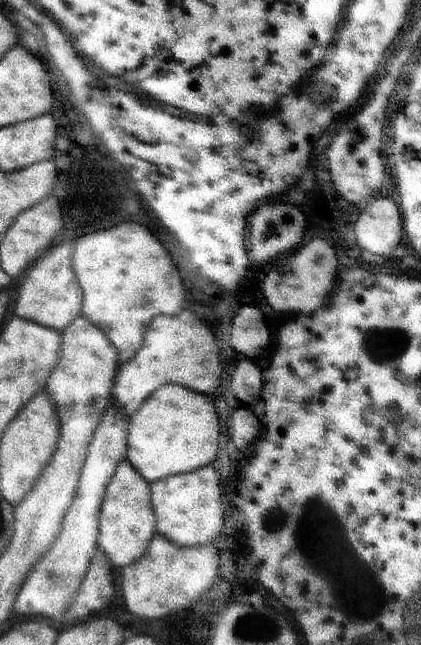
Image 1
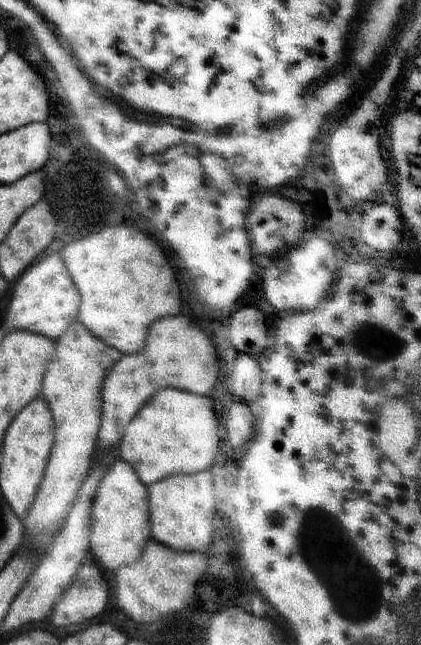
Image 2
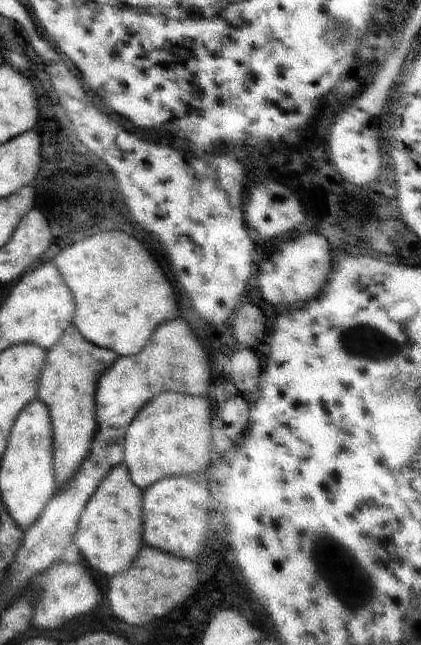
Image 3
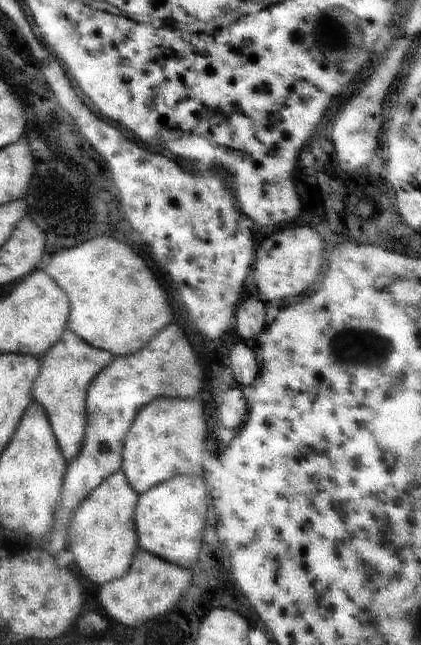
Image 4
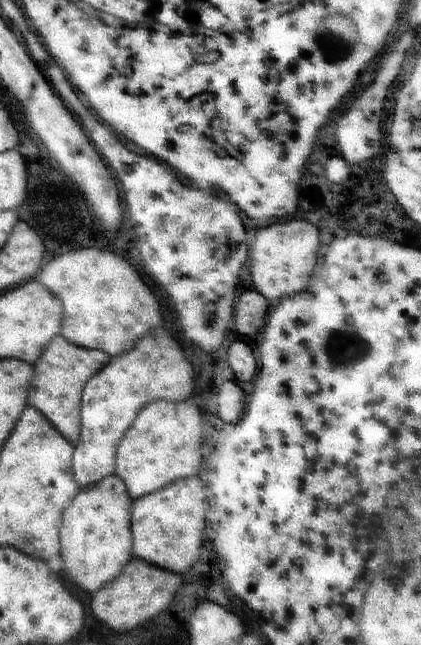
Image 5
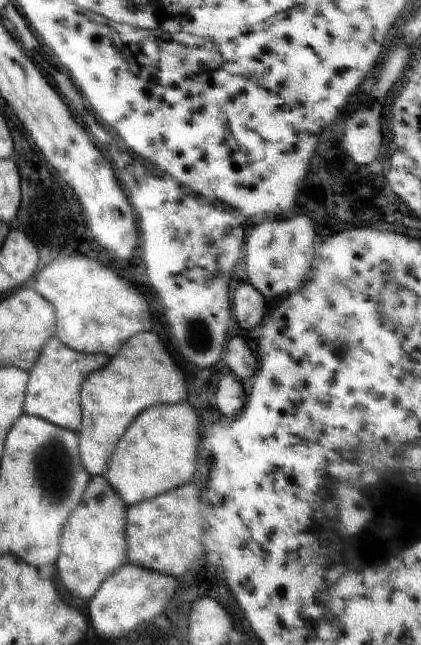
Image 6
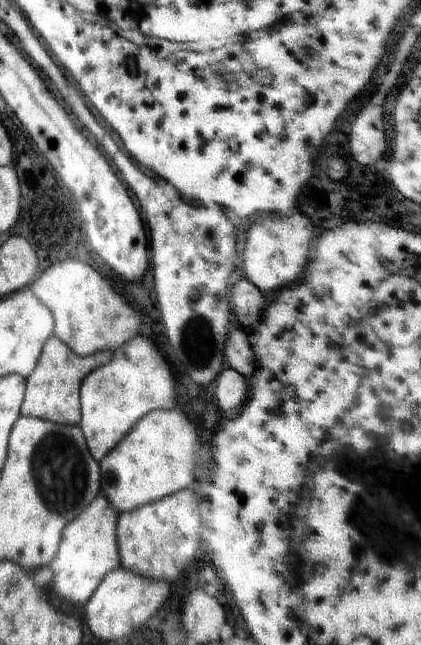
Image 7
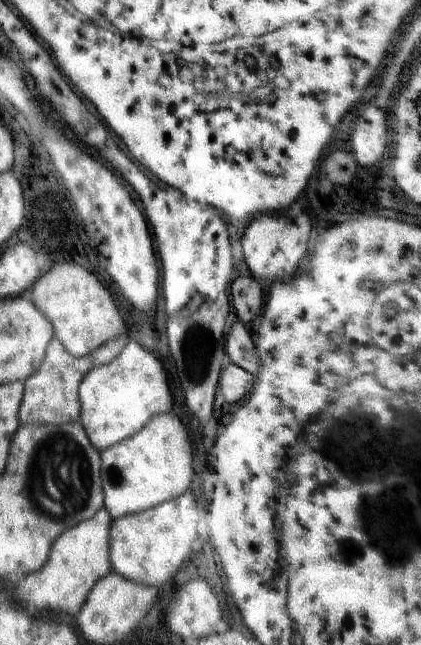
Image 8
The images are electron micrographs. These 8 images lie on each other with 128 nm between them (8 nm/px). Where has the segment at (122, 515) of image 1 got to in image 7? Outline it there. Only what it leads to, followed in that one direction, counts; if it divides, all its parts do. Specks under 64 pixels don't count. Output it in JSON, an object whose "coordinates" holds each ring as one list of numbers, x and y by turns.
{"coordinates":[[99,491,86,510,80,512,80,515,64,528,56,558,51,564,51,584,58,598,84,608,104,576,121,567,116,530,118,520,119,513,112,507,106,494]]}

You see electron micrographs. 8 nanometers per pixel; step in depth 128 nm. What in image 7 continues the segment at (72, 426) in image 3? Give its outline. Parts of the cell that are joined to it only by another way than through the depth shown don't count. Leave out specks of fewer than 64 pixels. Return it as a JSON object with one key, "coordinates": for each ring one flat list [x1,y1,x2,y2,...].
{"coordinates":[[55,335,46,340,42,358,39,360,35,373,28,376,27,399,23,400,23,417,34,417,56,424,76,426,81,420,79,392,84,378,98,366,108,364,113,352,96,352,88,357,78,357,66,344]]}

